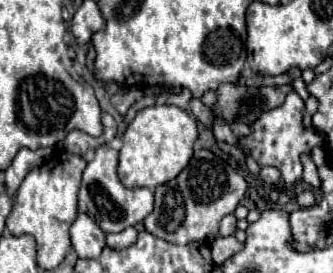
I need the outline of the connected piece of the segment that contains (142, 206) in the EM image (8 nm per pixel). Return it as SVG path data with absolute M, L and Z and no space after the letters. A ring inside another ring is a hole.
M99 146L93 160L83 170L83 182L79 190L79 210L91 216L103 232L123 232L127 226L143 222L153 212L153 190L149 188L125 188L117 178L119 152L111 146Z

